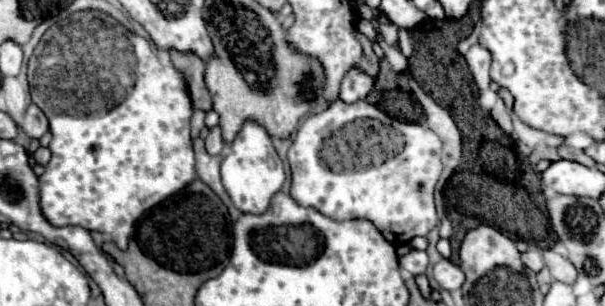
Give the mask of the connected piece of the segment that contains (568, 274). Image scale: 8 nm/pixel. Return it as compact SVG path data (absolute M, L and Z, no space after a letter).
M545 251L545 265L551 271L555 281L573 283L577 277L577 269L569 261L565 261L561 255L557 255L555 251Z

